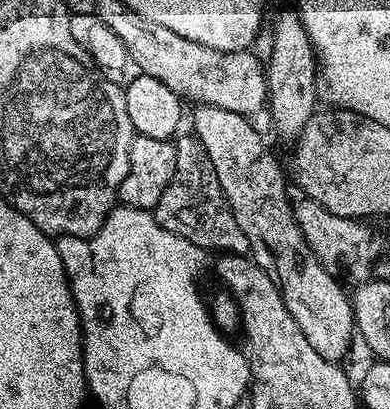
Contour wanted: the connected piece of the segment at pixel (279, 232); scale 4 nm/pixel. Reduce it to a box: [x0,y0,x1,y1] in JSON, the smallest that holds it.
[191,104,357,362]

